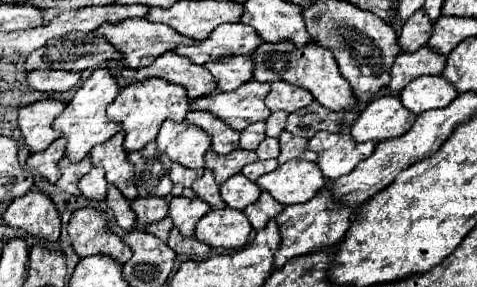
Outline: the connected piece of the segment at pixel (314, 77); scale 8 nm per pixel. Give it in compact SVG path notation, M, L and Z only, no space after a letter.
M262 42L260 48L250 56L254 62L252 74L258 82L278 82L278 80L288 80L290 84L298 84L302 88L308 88L312 96L326 108L330 110L344 110L356 104L356 98L352 94L350 84L340 76L340 70L336 66L336 60L328 48L310 42L304 48L296 48L292 42Z

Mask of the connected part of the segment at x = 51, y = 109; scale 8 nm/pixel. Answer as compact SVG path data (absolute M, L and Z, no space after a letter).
M46 98L20 108L18 126L30 154L46 150L60 136L56 130L52 130L52 122L64 110L64 106L66 102Z

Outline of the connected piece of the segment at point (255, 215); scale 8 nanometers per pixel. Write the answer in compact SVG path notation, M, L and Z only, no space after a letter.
M262 192L260 198L258 198L254 204L250 204L250 206L244 208L244 214L246 214L246 218L250 220L250 224L254 226L254 230L260 230L260 228L264 228L266 222L268 222L270 218L274 218L282 208L284 208L284 206L278 204L268 192Z

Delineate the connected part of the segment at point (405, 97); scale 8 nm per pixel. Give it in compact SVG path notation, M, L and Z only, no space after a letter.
M420 76L402 90L402 104L414 114L422 114L448 106L456 96L456 88L442 76Z

